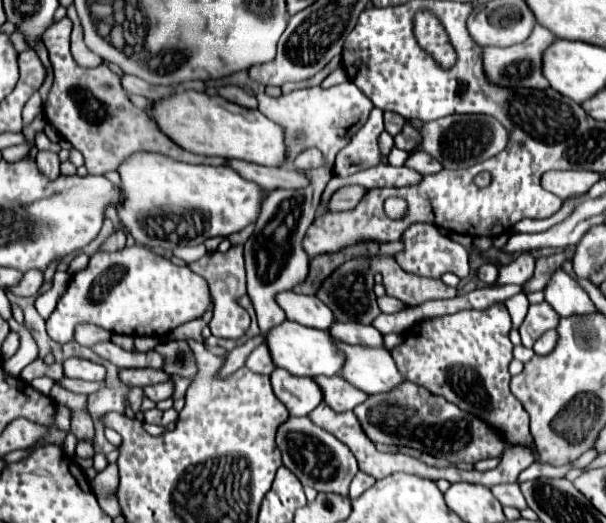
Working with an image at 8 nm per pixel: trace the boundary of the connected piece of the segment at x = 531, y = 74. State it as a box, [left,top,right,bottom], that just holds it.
[484,25,558,89]

